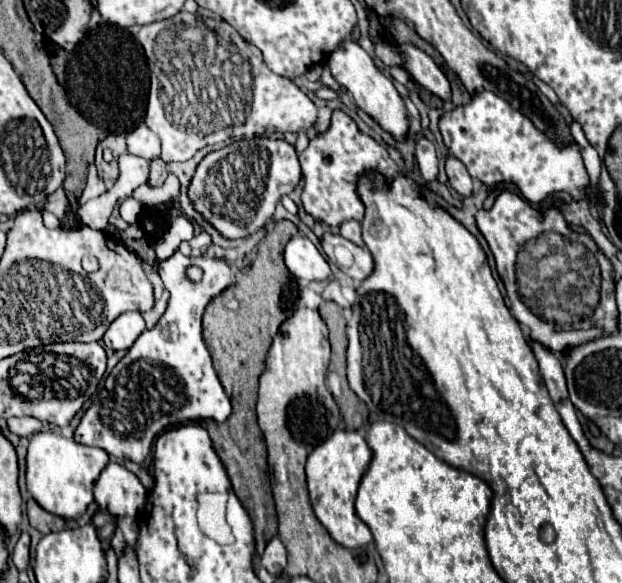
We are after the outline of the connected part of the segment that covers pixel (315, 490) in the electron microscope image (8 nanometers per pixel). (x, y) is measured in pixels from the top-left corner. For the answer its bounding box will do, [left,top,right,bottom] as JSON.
[305,430,373,550]

